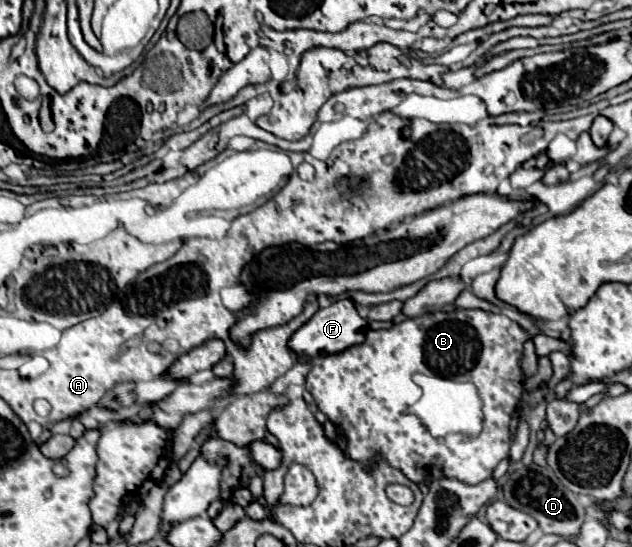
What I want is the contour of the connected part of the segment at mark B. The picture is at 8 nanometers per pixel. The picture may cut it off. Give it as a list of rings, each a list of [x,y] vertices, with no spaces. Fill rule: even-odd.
[[[485,310],[423,314],[387,330],[369,330],[363,344],[351,346],[341,354],[313,358],[309,362],[311,368],[305,378],[305,388],[311,392],[319,412],[323,412],[335,424],[335,428],[343,430],[347,440],[347,454],[361,466],[371,468],[371,458],[379,452],[389,466],[401,470],[415,484],[431,482],[437,478],[455,478],[465,484],[479,484],[491,478],[493,468],[509,454],[509,418],[523,394],[525,376],[519,364],[523,356],[523,344],[537,334],[541,334],[539,326],[525,330],[507,316]],[[415,372],[439,374],[459,382],[473,382],[483,398],[483,432],[471,440],[465,440],[461,436],[433,438],[415,416],[405,414],[409,404],[415,404],[417,400],[417,386],[411,380]]]

